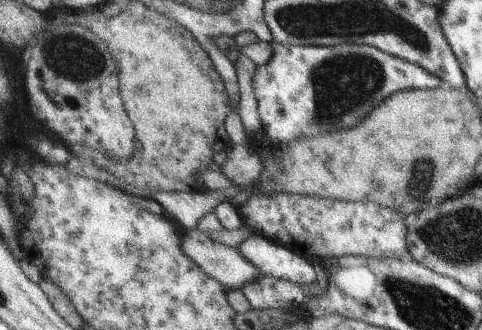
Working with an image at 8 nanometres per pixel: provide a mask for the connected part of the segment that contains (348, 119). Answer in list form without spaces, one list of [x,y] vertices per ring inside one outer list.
[[[277,41],[270,44],[271,57],[263,65],[255,65],[253,73],[257,113],[269,144],[339,133],[361,123],[392,94],[441,86],[439,79],[425,69],[369,45],[291,46]]]

